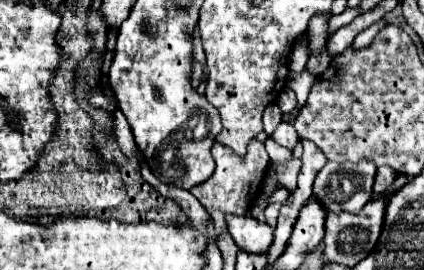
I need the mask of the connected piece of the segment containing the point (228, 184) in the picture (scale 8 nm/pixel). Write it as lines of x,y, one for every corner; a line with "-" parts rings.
251,140
245,156
237,156
233,150
225,148
223,144
217,144
217,146
213,146
213,158
217,162
213,176
209,178
209,182
203,182
201,186
193,188
191,194
213,216
215,230
217,230
217,234
221,234
221,232
225,232
225,215
227,213
239,216
247,214
253,198
257,198
257,194
261,192
261,178
265,176
265,170
271,166
271,160
267,156
265,144
259,140

